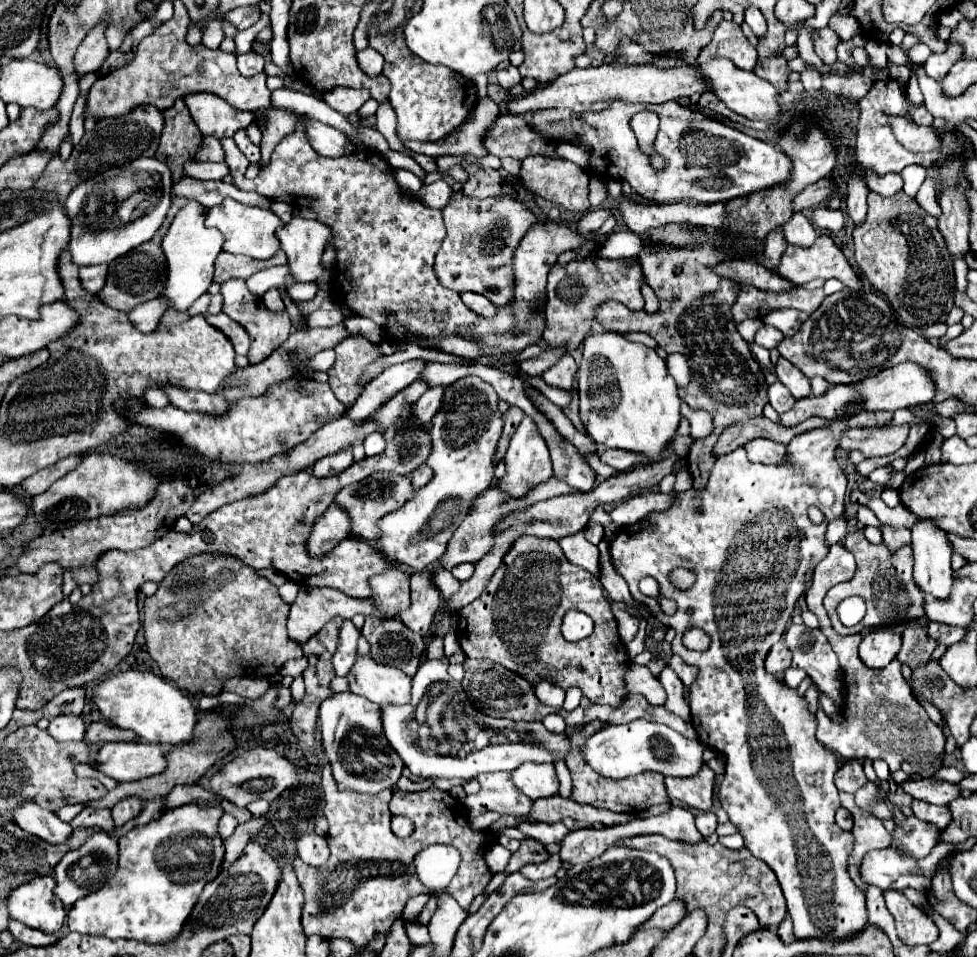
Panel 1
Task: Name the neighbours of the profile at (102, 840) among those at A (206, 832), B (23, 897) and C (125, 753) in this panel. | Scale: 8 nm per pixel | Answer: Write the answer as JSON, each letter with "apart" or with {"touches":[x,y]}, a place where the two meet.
{"A":{"touches":[105,882]},"B":{"touches":[56,894]},"C":"apart"}

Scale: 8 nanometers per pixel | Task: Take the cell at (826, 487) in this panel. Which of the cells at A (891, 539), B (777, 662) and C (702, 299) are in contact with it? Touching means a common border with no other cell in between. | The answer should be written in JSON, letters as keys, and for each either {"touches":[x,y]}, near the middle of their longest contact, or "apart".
{"A":"apart","B":{"touches":[766,657]},"C":{"touches":[707,476]}}

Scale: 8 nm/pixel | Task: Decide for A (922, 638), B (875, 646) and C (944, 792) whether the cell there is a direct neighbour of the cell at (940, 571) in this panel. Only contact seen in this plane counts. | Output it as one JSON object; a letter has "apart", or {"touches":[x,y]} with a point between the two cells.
{"A":"apart","B":"apart","C":"apart"}

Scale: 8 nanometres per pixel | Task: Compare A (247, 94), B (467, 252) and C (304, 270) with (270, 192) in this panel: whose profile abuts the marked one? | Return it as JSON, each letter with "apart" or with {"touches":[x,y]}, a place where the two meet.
{"A":"apart","B":{"touches":[436,255]},"C":{"touches":[327,225]}}

